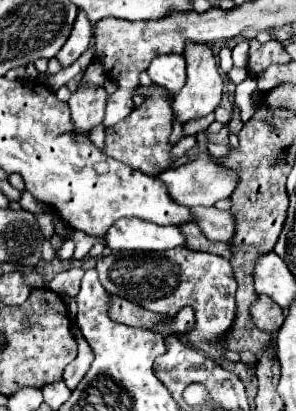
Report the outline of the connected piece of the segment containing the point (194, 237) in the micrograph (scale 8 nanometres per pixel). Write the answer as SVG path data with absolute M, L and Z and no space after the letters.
M185 223L179 229L187 237L187 247L189 249L193 249L193 251L207 251L207 253L213 253L213 255L219 255L219 257L227 259L227 243L209 241L195 223Z

